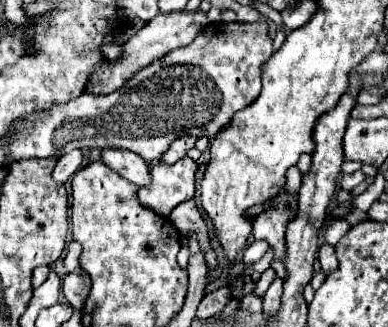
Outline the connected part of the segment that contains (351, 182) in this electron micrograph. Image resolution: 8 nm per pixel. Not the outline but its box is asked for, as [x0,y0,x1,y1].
[341,171,365,191]

